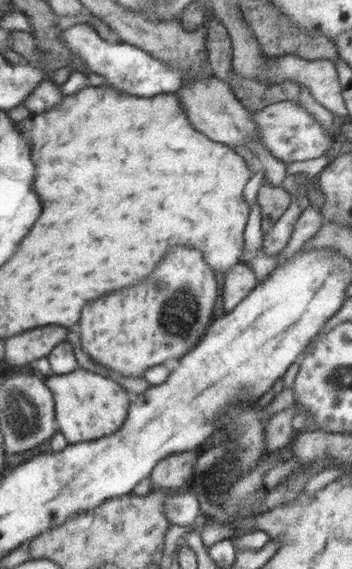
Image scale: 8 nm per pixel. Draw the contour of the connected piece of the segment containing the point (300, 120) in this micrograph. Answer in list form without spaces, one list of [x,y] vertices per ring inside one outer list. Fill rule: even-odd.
[[[282,101],[256,110],[252,113],[252,123],[259,131],[258,143],[264,145],[270,155],[286,164],[320,157],[330,149],[334,139],[333,130],[323,129],[320,122],[293,101]]]

